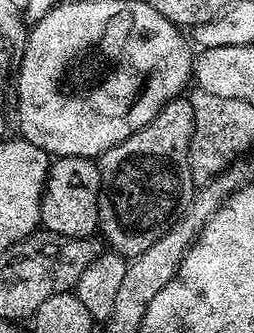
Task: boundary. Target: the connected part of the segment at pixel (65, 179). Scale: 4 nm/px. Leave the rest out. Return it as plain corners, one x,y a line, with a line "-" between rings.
62,155
51,160
44,197
40,201
40,221
49,232
66,238
86,239
98,231
100,213
100,169
92,159
80,155

